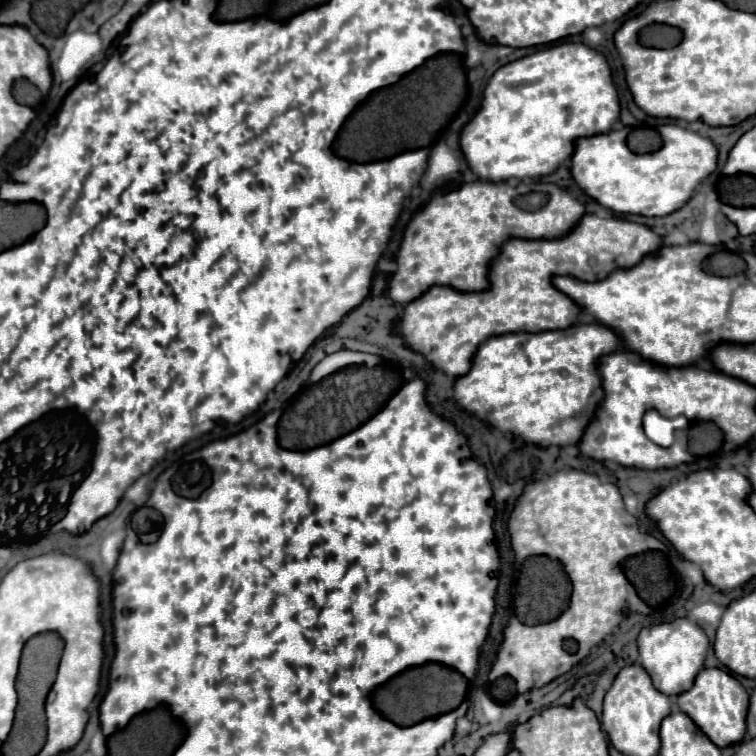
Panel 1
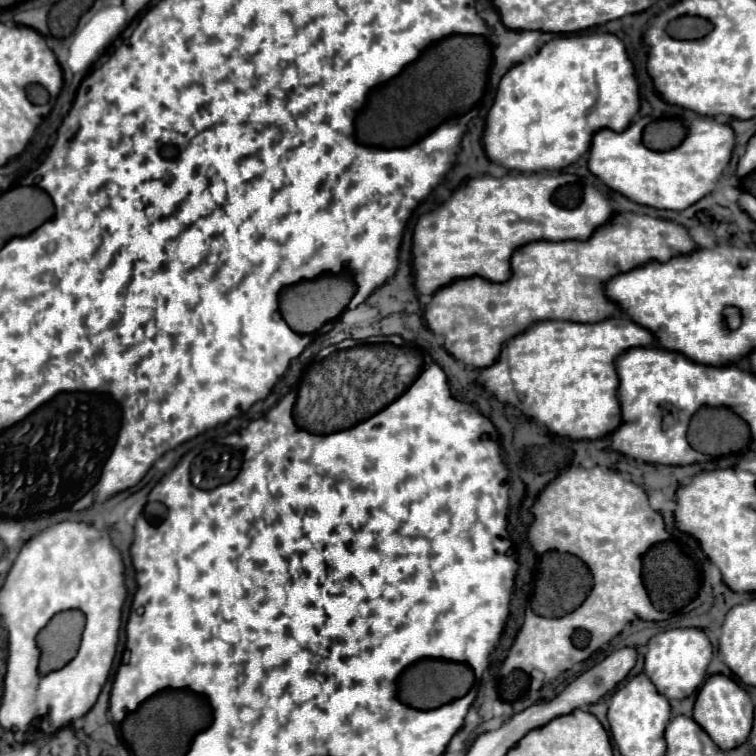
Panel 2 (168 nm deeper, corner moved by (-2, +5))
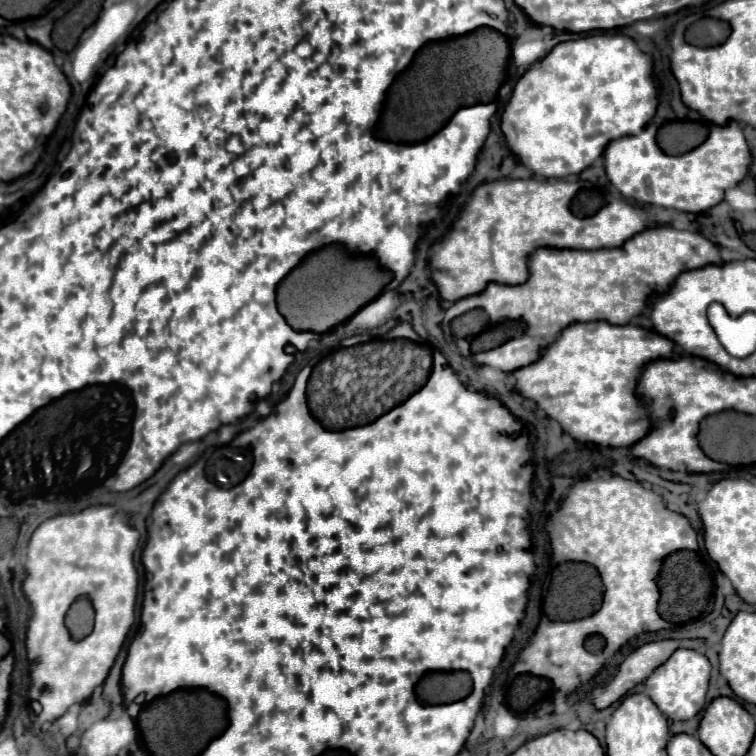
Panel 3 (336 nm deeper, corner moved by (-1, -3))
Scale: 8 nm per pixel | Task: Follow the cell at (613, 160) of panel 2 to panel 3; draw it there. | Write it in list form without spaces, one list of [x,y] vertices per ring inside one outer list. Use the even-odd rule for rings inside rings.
[[[738,121],[714,125],[710,137],[700,147],[678,157],[666,155],[658,147],[656,133],[658,125],[651,122],[640,135],[620,137],[604,151],[606,175],[626,199],[698,213],[718,205],[724,199],[724,193],[748,175],[752,153]]]

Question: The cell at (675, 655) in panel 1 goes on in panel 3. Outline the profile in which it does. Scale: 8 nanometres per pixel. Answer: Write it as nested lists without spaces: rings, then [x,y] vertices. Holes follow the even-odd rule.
[[[678,649],[664,665],[660,665],[646,681],[646,695],[654,701],[654,705],[662,711],[666,719],[686,721],[696,717],[706,705],[706,691],[710,681],[710,661],[700,651]]]

